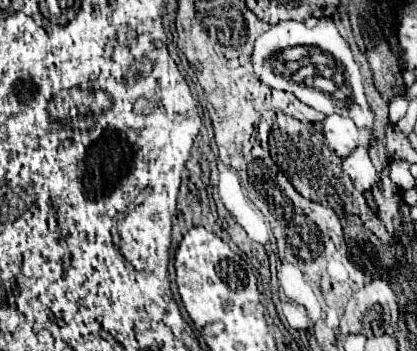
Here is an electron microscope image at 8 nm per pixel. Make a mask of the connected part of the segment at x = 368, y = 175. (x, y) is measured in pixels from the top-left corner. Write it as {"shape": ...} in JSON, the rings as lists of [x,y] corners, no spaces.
{"shape":[[[358,147],[350,157],[346,157],[342,163],[342,169],[352,179],[354,187],[362,193],[368,191],[378,179],[378,173],[370,161],[366,147]]]}

